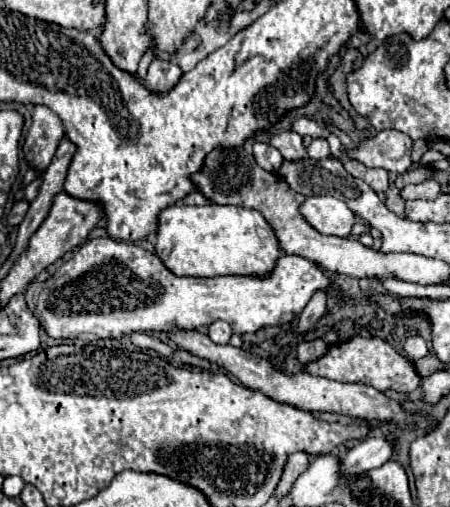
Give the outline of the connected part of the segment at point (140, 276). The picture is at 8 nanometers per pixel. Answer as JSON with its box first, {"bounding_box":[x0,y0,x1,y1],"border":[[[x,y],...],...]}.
{"bounding_box":[25,237,329,341],"border":[[[99,237],[85,241],[79,251],[65,261],[57,271],[55,277],[47,281],[33,281],[25,291],[25,303],[29,311],[39,319],[41,329],[55,339],[83,339],[83,341],[97,341],[97,339],[119,339],[121,335],[129,335],[135,331],[169,331],[175,327],[181,329],[197,329],[201,325],[211,325],[217,319],[223,319],[231,325],[233,333],[245,335],[255,333],[263,327],[271,325],[285,325],[299,317],[299,313],[305,309],[307,301],[317,289],[329,291],[327,277],[321,273],[321,269],[303,257],[297,255],[283,255],[275,267],[275,271],[265,277],[237,277],[237,275],[225,275],[225,277],[177,277],[171,273],[163,261],[139,245],[113,241],[111,237]]]}

